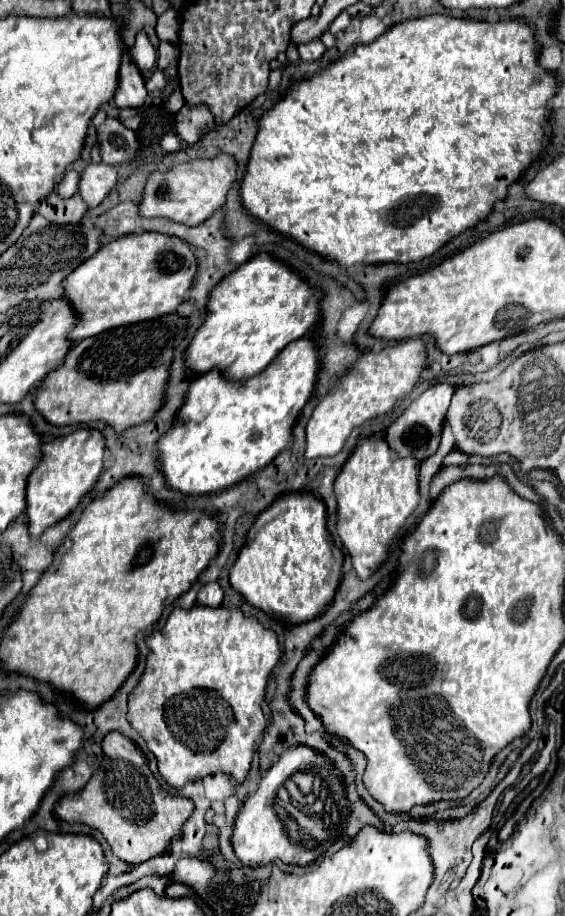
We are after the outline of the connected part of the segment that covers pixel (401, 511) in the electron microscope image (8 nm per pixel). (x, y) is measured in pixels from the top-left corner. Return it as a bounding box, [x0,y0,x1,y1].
[334,434,418,580]

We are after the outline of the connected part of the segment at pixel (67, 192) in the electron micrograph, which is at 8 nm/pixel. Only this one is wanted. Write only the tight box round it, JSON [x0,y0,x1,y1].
[58,168,80,198]

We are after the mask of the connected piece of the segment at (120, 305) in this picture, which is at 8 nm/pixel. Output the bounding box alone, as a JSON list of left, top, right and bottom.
[62,232,198,342]

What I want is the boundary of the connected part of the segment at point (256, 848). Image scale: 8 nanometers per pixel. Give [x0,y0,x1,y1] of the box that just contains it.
[232,746,350,866]

